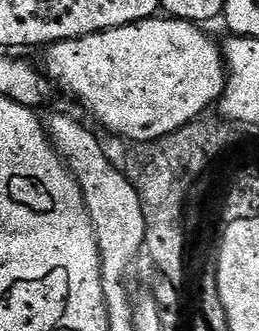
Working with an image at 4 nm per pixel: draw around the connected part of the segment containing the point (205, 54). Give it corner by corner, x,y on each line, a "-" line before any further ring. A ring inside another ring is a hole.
155,16
145,18
142,22
133,22
127,26
120,28
112,28
104,32
96,32
92,36
84,36
83,38
73,38
72,40
64,40
56,42
52,46
45,47
46,66
45,73
48,75
51,83
55,87
58,86
66,94
71,94
100,125
106,130
111,130
114,134
119,134
122,138
131,138
131,143
141,144
144,142
155,142
157,138
168,136
172,132
176,132
180,128
184,128
189,122
201,119
202,114
210,105
217,103
222,97
222,93
226,90
226,59
224,50
221,45
218,46
205,34
201,25
184,22
180,18
171,18
169,16

